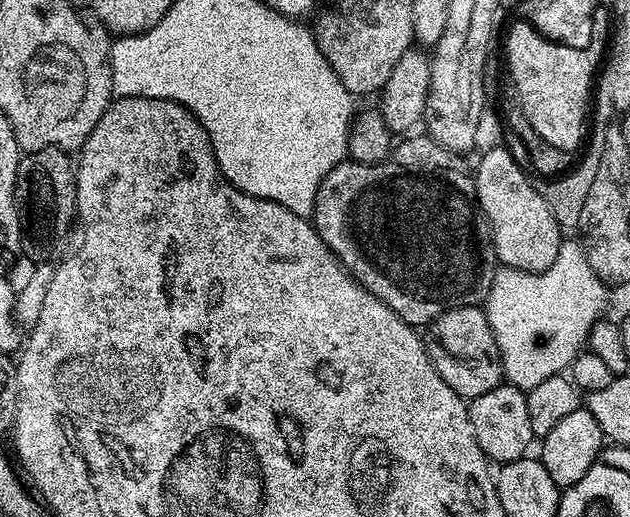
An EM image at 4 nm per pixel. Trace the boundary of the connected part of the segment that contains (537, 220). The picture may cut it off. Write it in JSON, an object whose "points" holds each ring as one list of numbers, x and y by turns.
{"points":[[490,147,481,156,480,163,474,166,476,199,484,219,488,221,497,263,522,272,540,274,548,270,550,264,554,264,562,241,562,231,546,200,538,196,533,179,524,175,525,167,521,166,506,147]]}

